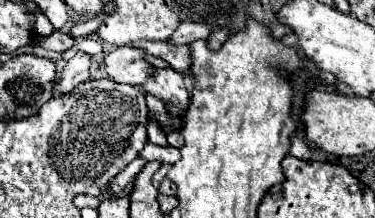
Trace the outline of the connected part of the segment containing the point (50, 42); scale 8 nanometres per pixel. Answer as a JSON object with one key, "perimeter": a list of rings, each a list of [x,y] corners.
{"perimeter":[[[53,32],[51,36],[47,36],[47,38],[43,40],[43,48],[53,50],[53,52],[65,52],[65,50],[69,50],[73,44],[75,44],[75,40],[73,40],[69,34],[65,34],[65,32]]]}

